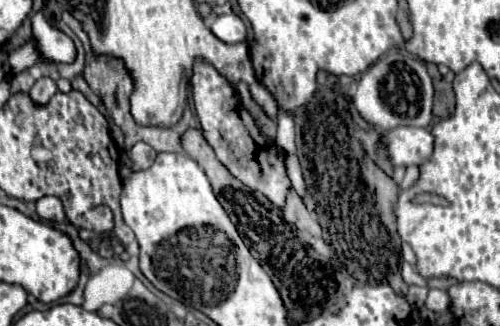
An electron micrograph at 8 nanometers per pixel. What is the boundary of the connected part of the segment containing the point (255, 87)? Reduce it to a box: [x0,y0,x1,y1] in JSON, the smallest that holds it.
[249,82,277,120]

